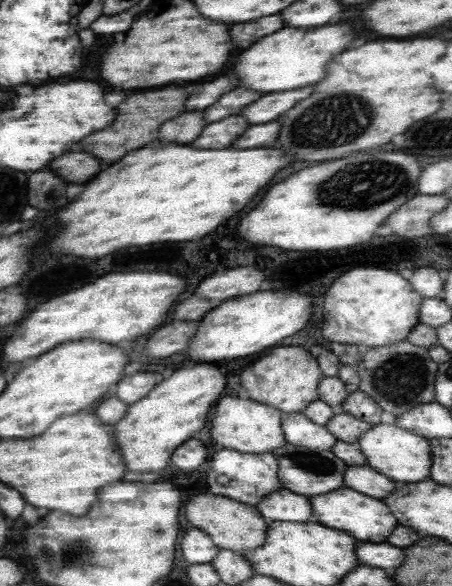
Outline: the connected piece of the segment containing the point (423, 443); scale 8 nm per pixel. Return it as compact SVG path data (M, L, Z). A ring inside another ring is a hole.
M377 424L361 435L361 441L356 444L367 457L367 465L373 467L375 471L385 473L389 479L399 483L415 483L429 477L429 465L433 461L429 453L431 445L421 435L406 430L397 425Z

